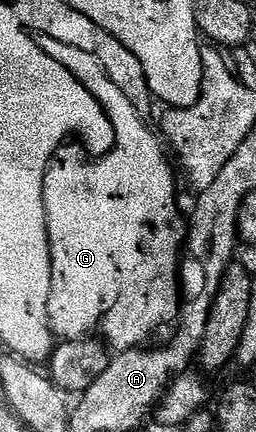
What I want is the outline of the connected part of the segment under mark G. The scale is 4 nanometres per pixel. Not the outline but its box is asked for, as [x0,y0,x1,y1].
[39,41,188,350]

